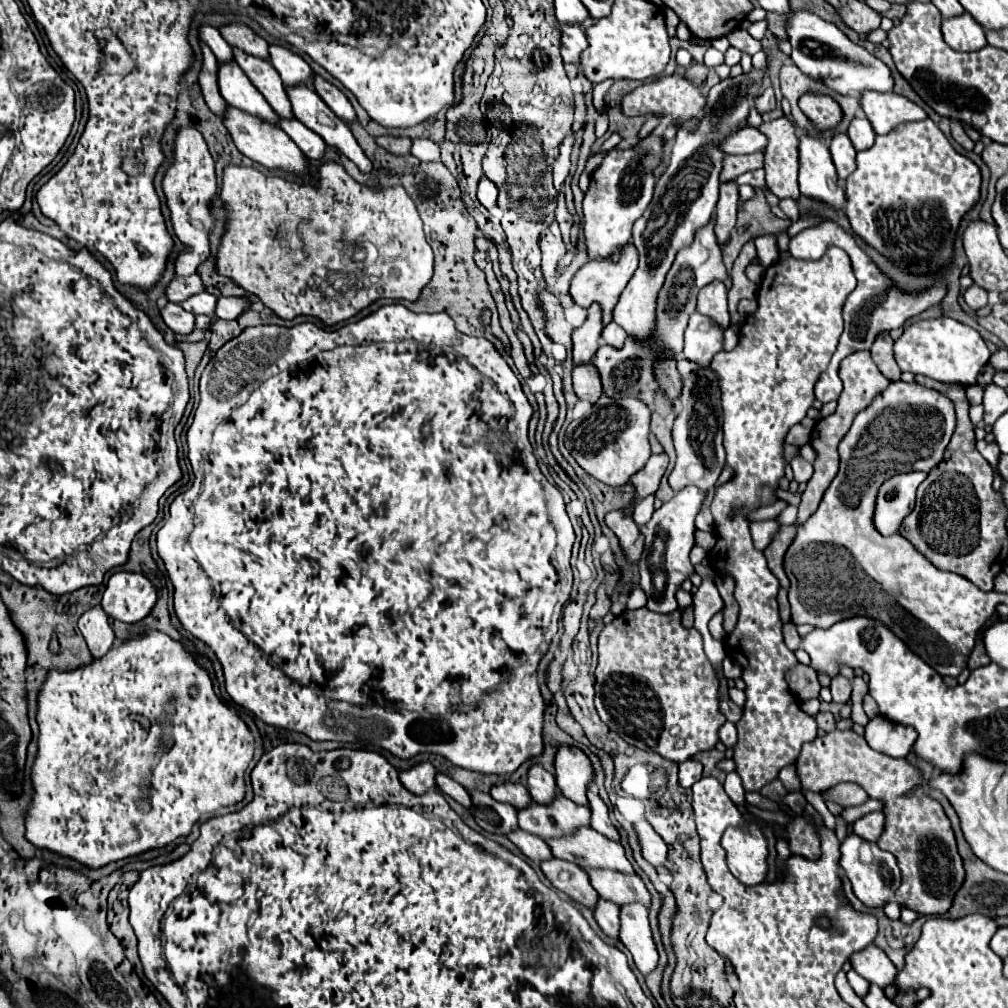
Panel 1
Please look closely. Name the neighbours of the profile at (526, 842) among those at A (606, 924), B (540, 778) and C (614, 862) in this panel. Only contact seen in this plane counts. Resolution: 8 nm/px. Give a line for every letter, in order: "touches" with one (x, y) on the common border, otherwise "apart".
A: apart
B: apart
C: touches (549, 848)

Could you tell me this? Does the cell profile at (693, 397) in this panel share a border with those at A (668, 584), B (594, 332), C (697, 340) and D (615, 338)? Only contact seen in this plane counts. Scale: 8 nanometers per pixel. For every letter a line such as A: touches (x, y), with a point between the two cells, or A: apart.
A: touches (693, 486)
B: apart
C: touches (694, 362)
D: apart

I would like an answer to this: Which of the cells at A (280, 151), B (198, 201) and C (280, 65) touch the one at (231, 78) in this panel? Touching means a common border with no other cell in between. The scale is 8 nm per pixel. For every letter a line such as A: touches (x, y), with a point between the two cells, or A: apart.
A: touches (253, 114)
B: apart
C: apart

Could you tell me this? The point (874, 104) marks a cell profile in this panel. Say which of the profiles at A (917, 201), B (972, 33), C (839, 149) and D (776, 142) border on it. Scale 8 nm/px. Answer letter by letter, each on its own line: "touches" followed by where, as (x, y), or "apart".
A: touches (902, 124)
B: apart
C: apart
D: apart

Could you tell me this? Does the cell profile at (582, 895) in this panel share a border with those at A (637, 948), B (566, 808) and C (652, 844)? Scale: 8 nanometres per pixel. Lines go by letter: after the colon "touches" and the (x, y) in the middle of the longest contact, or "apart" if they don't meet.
A: apart
B: apart
C: apart

